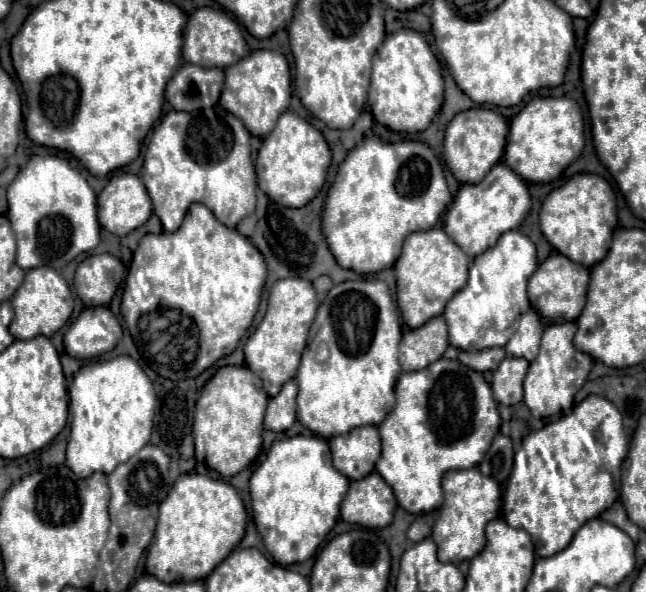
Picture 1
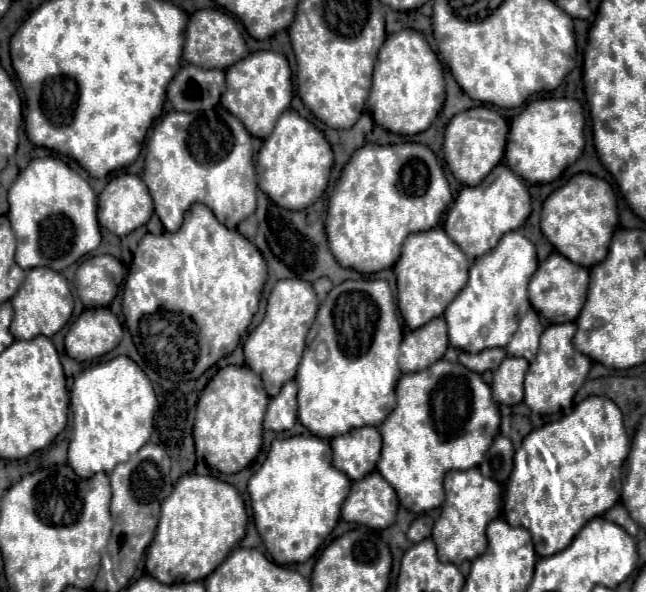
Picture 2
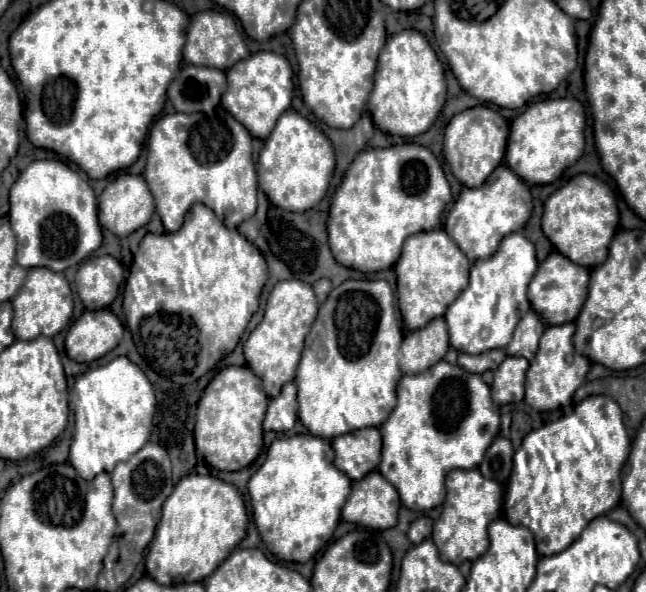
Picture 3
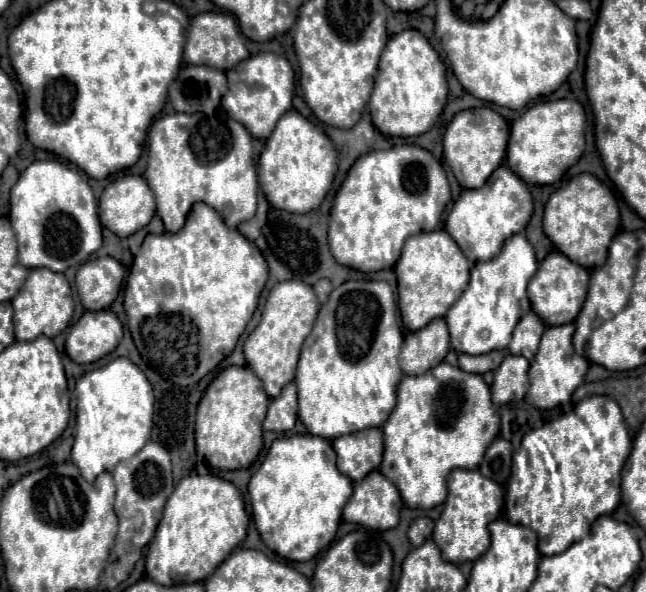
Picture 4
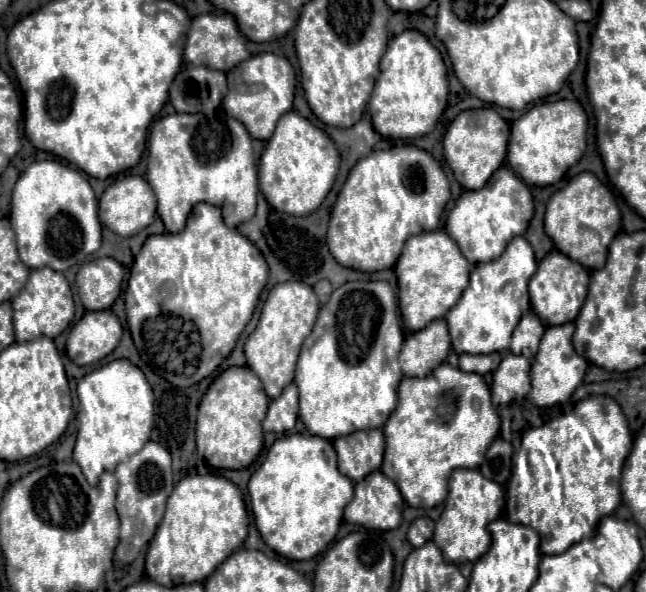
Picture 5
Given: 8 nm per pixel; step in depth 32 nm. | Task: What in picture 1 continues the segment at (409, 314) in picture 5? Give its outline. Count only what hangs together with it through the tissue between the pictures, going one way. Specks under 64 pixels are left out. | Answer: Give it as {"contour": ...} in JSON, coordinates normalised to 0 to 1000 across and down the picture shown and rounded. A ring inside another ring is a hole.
{"contour":[[[666,385],[656,392],[638,392],[625,405],[622,429],[610,446],[616,483],[616,520],[625,544],[635,554],[650,554],[669,534],[687,527],[687,514],[718,486],[724,473],[724,432],[693,402],[684,385]]]}

